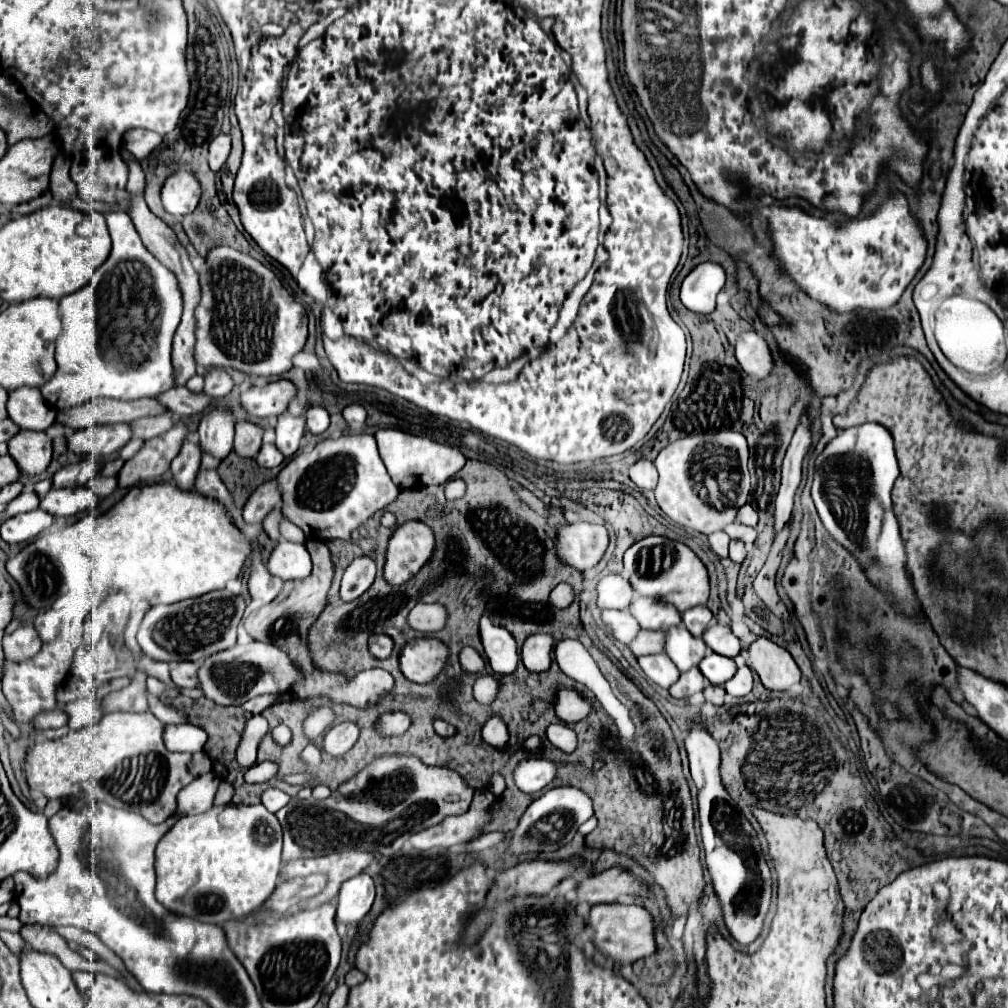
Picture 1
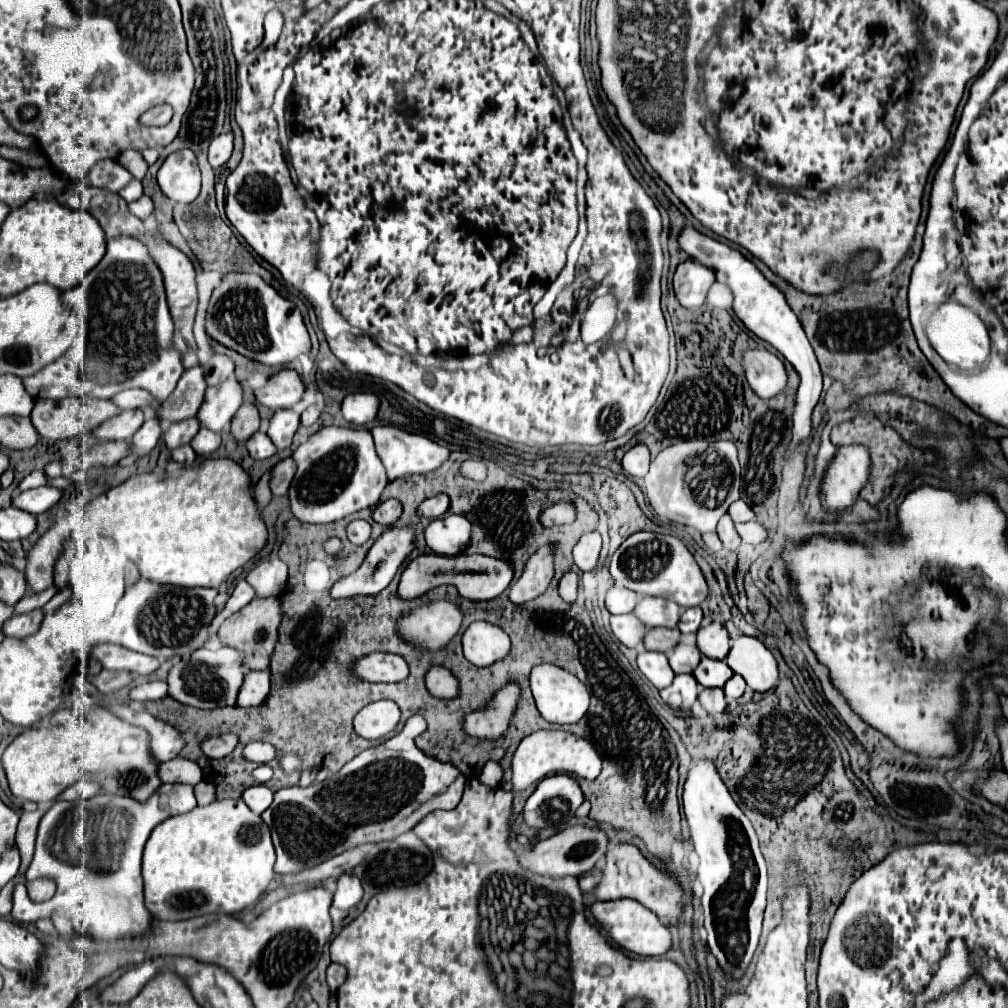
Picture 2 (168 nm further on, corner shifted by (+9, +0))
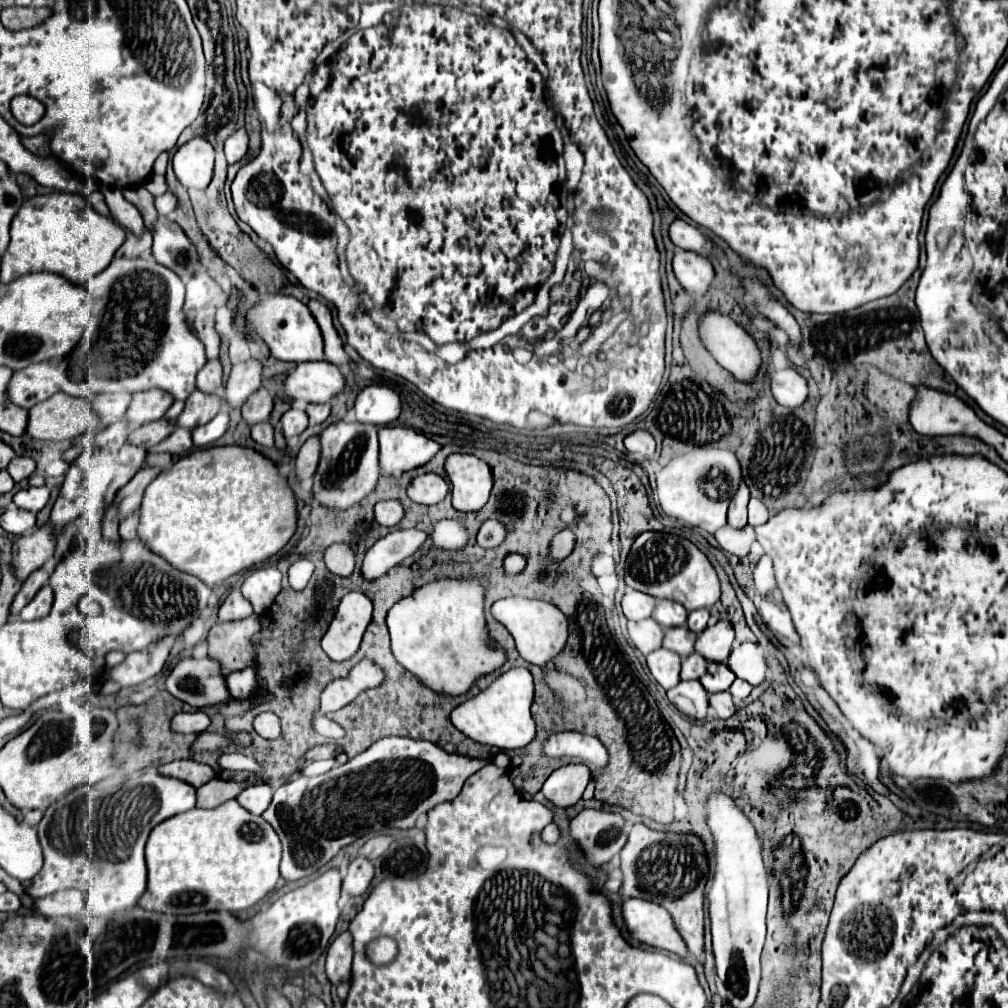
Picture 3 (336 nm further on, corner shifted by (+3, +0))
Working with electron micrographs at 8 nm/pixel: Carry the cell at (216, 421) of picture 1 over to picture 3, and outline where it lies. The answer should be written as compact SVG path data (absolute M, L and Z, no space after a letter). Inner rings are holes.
M248 359L232 367L230 377L224 385L224 405L230 409L240 409L246 399L262 387L262 365L256 359Z

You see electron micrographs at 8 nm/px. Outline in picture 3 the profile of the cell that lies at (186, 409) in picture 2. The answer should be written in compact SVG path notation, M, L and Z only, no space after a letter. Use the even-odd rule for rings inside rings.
M218 359L208 361L196 377L196 389L202 393L220 393L222 391L222 365Z

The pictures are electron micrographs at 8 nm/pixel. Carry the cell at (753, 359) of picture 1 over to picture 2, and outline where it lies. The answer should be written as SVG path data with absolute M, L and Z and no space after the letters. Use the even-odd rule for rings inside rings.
M764 347L748 349L744 353L744 373L754 393L762 399L780 395L788 383L784 363Z

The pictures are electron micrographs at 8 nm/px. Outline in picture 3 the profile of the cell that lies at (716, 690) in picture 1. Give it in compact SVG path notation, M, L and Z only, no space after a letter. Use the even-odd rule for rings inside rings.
M720 691L720 693L712 693L710 697L710 707L716 711L716 715L720 719L728 719L734 715L736 711L736 705L732 701L732 695L728 691Z

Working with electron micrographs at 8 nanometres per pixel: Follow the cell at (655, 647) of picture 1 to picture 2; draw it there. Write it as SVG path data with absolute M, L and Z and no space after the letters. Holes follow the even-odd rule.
M650 629L644 637L644 647L650 651L670 651L672 647L676 647L676 643L680 641L682 633L678 629Z

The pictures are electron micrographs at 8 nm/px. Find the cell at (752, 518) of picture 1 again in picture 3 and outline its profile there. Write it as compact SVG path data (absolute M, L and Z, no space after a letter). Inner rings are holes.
M752 497L748 503L748 525L762 525L768 521L768 517L770 517L768 509L758 499Z

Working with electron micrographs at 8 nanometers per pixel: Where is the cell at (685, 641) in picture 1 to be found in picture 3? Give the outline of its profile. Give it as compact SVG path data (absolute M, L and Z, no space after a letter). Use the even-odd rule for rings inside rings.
M694 651L692 655L682 659L682 673L680 673L680 677L682 679L700 679L706 673L706 667L708 667L708 661L700 653Z

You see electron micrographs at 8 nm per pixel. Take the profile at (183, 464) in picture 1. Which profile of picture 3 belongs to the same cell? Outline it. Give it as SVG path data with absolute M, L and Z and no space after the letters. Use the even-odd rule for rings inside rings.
M194 391L190 395L190 399L186 399L186 407L180 413L180 417L176 419L176 425L192 431L194 427L200 427L200 425L212 421L212 417L220 411L220 407L222 407L222 399L216 393L206 395L206 393Z

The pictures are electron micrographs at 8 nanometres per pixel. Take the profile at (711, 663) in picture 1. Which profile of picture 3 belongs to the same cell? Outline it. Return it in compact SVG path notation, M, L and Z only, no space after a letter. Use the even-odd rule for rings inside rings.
M712 661L708 665L706 675L700 677L700 683L704 685L704 689L708 693L718 693L718 691L726 691L734 679L736 679L736 675L728 669L726 663L714 663Z

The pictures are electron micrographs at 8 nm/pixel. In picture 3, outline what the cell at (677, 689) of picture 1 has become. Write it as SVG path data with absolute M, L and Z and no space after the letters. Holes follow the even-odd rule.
M680 681L668 691L668 699L676 705L678 711L690 719L704 719L708 711L708 693L700 681Z

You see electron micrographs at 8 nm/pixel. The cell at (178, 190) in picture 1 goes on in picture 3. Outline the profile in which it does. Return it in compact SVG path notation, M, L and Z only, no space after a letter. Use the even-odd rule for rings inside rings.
M196 137L182 145L172 159L172 169L184 189L206 189L214 169L214 149L206 139Z

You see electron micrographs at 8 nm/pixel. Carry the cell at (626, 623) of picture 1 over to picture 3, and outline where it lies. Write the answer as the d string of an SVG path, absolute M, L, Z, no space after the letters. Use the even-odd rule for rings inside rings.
M642 619L642 621L628 621L628 633L632 643L648 655L650 651L656 651L662 647L662 635L664 629L654 619Z

